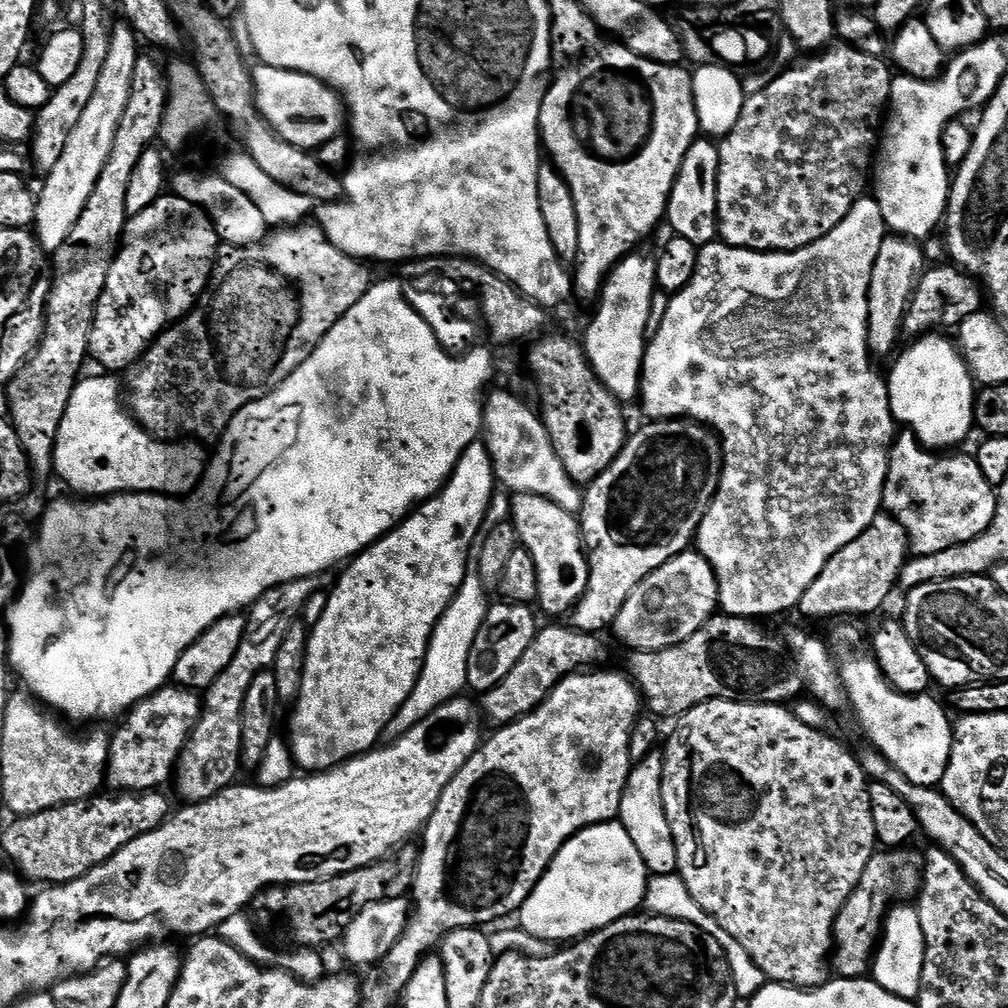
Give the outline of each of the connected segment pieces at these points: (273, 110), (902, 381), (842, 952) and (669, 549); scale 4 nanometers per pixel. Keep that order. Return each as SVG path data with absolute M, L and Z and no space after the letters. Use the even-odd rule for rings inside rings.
M261 63L251 69L256 88L256 110L290 146L318 150L330 138L341 135L346 124L346 105L340 93L310 74Z
M925 334L911 341L912 345L901 351L891 361L892 373L887 373L888 397L890 410L897 425L912 432L916 439L926 448L933 450L952 450L955 444L960 444L971 432L974 432L976 422L976 398L978 384L973 379L971 370L959 347L947 340L944 334Z
M880 850L870 858L858 886L850 894L850 898L842 906L842 910L836 919L836 927L832 930L835 951L831 953L830 964L837 977L848 982L856 982L869 975L872 958L878 947L878 941L882 935L882 921L888 915L893 906L912 902L919 897L920 884L924 880L924 861L921 853L908 852L909 850Z
M687 418L644 422L637 432L635 429L629 435L618 458L583 489L584 505L578 519L588 553L588 585L584 597L570 613L571 627L593 634L603 633L603 628L611 629L634 586L658 570L658 566L693 547L702 518L720 485L723 469L724 448L720 437L706 424Z

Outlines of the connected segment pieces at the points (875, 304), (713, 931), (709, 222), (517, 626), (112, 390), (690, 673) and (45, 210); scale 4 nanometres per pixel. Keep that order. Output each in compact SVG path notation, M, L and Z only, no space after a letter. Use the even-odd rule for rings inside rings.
M885 235L878 250L878 258L874 258L868 291L868 349L872 351L873 357L891 357L897 351L896 343L902 337L908 304L912 300L916 283L925 271L926 252L917 241L910 240L907 236Z
M679 874L653 875L648 882L643 907L654 916L665 916L682 922L690 922L694 926L698 926L701 932L710 934L710 938L715 938L730 962L737 997L751 998L764 989L766 977L762 974L762 970L758 970L754 958L750 958L750 954L746 954L746 950L742 950L742 946L738 946L738 942L734 942L734 938L730 938L730 934L726 934L726 930L722 930L722 926L718 926L718 922L714 922L714 918L710 918L710 914L706 914L706 910L702 910L702 906L698 906L698 902L694 902L690 890L686 890L686 882Z
M697 138L682 162L682 170L678 170L674 190L668 199L666 224L673 228L671 231L675 235L681 236L697 246L713 243L720 230L720 223L716 221L719 165L719 147L711 139Z
M507 602L493 603L490 608L490 619L485 627L478 630L478 636L474 639L472 656L469 659L468 688L483 694L490 691L510 670L514 670L514 665L522 654L530 647L530 642L534 642L538 631L536 624L537 613L527 604L509 604Z
M112 374L100 375L104 376L85 375L70 394L70 402L66 406L62 426L58 426L58 438L54 446L52 466L55 475L60 475L76 491L73 493L84 498L116 496L120 492L156 492L159 496L183 498L195 492L204 478L205 445L200 442L157 440L136 421L135 416L122 403L122 388L120 392L120 384L116 381L119 379Z
M717 614L678 646L657 652L632 652L626 672L639 688L647 711L657 718L679 718L707 700L748 700L751 704L783 705L795 701L800 688L802 692L800 673L796 671L785 645L779 644L770 633L763 632L756 624L759 623L742 616Z
M120 22L113 27L110 54L106 58L106 66L102 66L98 87L94 89L86 110L82 110L82 118L78 118L74 130L70 130L62 158L58 158L56 165L46 174L45 180L48 181L45 182L44 189L39 189L34 235L49 254L56 253L62 242L70 238L70 230L74 230L74 222L78 222L86 202L90 202L90 194L94 194L94 186L98 186L102 166L106 166L110 150L114 150L114 138L118 134L122 114L126 114L126 102L130 102L138 55L136 43L138 37L127 23Z

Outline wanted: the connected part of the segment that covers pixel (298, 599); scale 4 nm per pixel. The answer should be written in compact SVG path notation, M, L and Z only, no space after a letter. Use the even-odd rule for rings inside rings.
M307 576L306 578L298 578L294 582L274 586L274 590L262 594L262 598L257 600L247 613L244 637L238 646L238 654L234 654L230 666L226 666L226 670L222 670L222 674L218 674L218 678L214 678L214 682L203 693L200 721L194 726L179 760L176 761L174 785L176 784L176 792L184 799L184 802L200 804L204 800L214 798L214 794L218 794L223 788L233 787L235 780L232 779L239 774L240 770L242 771L240 756L242 722L240 719L242 718L243 699L246 698L250 682L253 682L260 672L273 667L278 655L278 648L281 646L283 638L286 637L286 632L290 630L292 623L301 619L300 611L311 602L312 595L320 588L320 582L322 582L320 576Z

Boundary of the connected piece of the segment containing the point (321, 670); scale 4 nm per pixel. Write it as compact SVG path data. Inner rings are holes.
M474 443L461 454L460 460L456 464L456 469L452 471L451 478L440 489L437 495L433 496L430 500L425 500L411 515L401 520L392 531L385 532L376 543L369 546L369 548L365 548L363 552L351 557L350 563L347 565L349 568L341 574L340 581L336 584L336 593L329 598L328 605L324 608L324 613L316 620L316 625L314 623L311 625L300 694L294 701L296 709L292 712L292 721L289 722L288 733L286 733L286 739L292 749L292 758L305 773L315 774L326 772L330 768L337 768L345 760L350 760L353 756L362 756L365 752L373 751L381 743L390 718L394 718L394 714L398 714L402 702L406 702L406 698L410 698L414 686L420 681L420 672L423 669L424 659L427 656L427 648L431 641L431 636L434 634L435 627L438 626L438 622L444 612L450 606L452 599L455 598L460 587L463 586L468 572L469 551L477 543L478 537L481 535L492 494L497 491L497 488L498 483L495 471L492 468L491 455L488 449L486 449L483 443Z

